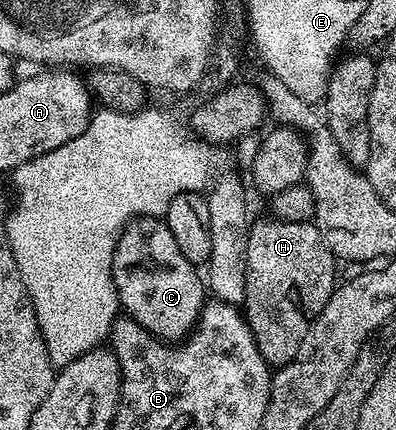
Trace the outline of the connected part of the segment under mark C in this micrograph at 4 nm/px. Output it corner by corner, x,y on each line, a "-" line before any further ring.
138,217
130,219
129,224
121,230
119,241
113,254
113,280
117,290
118,304
124,314
134,319
143,329
162,341
181,341
192,331
201,311
207,302
207,287
197,276
198,268
183,257
171,229
161,217

